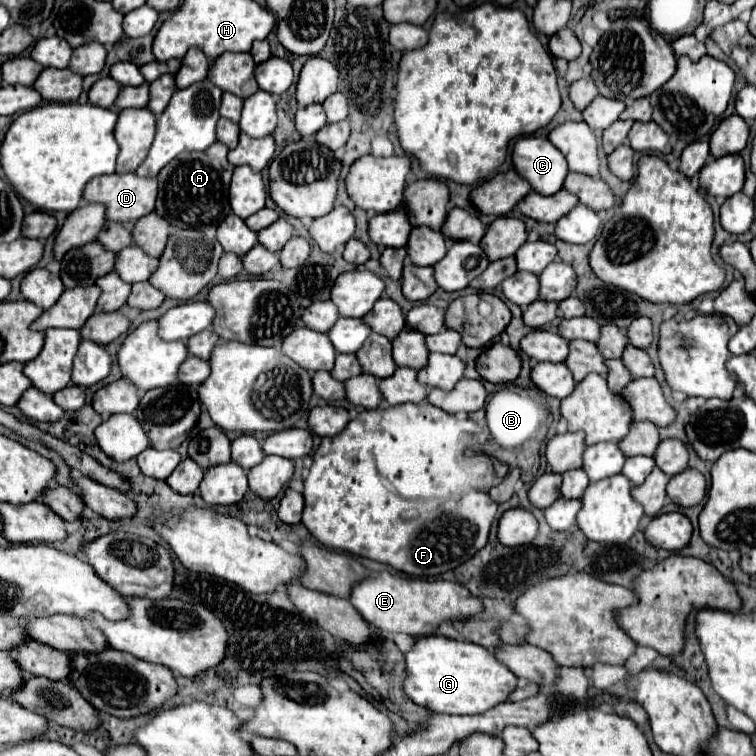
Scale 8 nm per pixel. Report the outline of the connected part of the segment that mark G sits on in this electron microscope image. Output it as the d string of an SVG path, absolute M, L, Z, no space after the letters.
M430 635L430 637L416 639L414 649L406 653L406 671L408 671L408 677L404 681L404 689L408 697L418 705L430 707L430 711L434 713L478 715L502 701L508 701L510 693L518 687L518 677L510 669L506 669L498 659L494 659L494 653L470 641L456 641L456 639L448 639L442 635Z

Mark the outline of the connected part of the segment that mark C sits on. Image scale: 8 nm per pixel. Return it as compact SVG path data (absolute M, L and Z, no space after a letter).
M524 137L514 143L512 165L516 173L540 195L554 195L568 175L564 155L546 137Z

